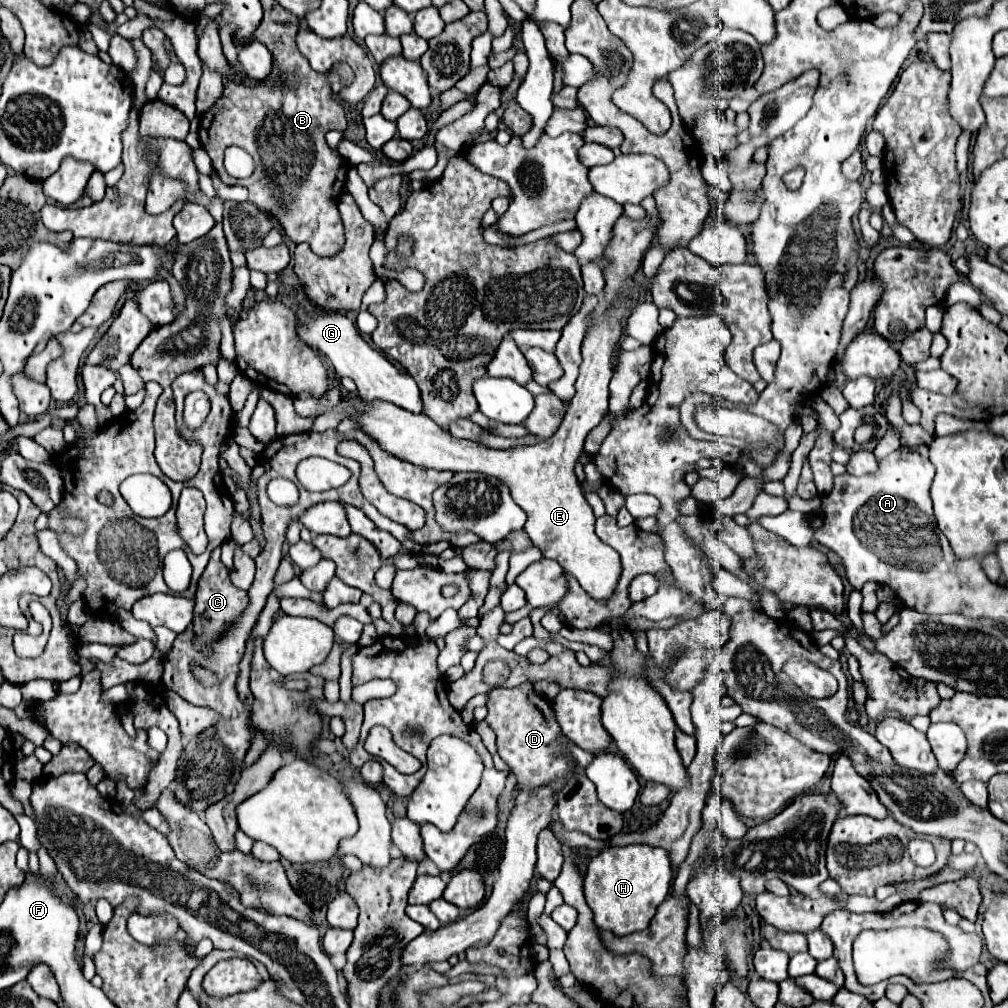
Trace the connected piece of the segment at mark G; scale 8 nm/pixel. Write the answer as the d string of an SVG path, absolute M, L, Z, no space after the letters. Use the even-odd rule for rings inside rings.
M316 310L314 316L308 316L308 312L306 312L304 316L300 316L296 320L296 334L306 346L324 354L336 368L338 376L350 376L356 382L358 396L362 396L364 400L368 400L368 402L370 400L386 400L386 402L392 402L414 414L422 412L422 406L420 406L422 400L420 400L420 390L418 390L416 382L406 372L400 372L378 350L370 348L358 334L354 322L344 312Z

